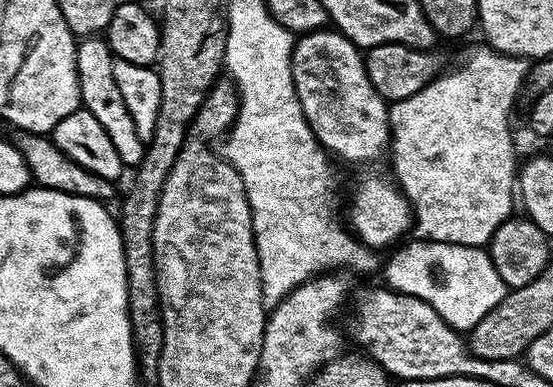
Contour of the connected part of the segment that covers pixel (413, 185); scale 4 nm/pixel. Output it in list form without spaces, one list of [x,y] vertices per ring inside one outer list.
[[[479,51],[471,52],[465,61],[455,70],[442,72],[434,81],[430,81],[417,95],[409,95],[409,99],[401,99],[390,106],[391,118],[391,144],[389,146],[389,161],[395,168],[394,180],[397,182],[407,201],[411,205],[413,214],[413,233],[416,238],[425,241],[440,241],[441,243],[453,243],[454,245],[486,246],[491,240],[493,231],[501,227],[508,217],[512,216],[517,205],[517,161],[515,165],[515,141],[511,138],[511,108],[519,97],[519,88],[524,88],[529,72],[526,60],[505,56],[503,53],[495,53],[486,57]]]

